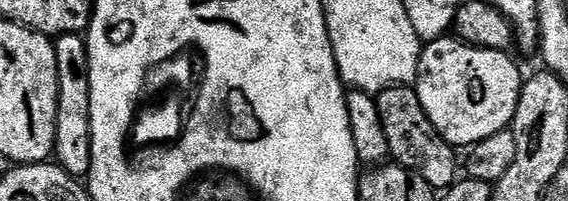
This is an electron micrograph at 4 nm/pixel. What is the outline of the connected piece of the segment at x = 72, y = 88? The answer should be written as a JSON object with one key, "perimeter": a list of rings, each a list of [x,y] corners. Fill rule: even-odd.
{"perimeter":[[[81,33],[60,34],[53,39],[58,69],[58,111],[53,157],[67,174],[85,179],[92,168],[92,116],[90,115],[90,73],[88,48]]]}

